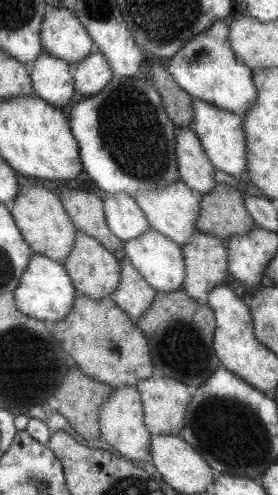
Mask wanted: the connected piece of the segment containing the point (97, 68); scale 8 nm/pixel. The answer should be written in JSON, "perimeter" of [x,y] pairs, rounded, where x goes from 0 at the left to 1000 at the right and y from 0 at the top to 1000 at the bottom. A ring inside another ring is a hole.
{"perimeter":[[[338,101],[288,125],[266,129],[270,178],[288,196],[331,194],[396,164],[385,117]]]}

